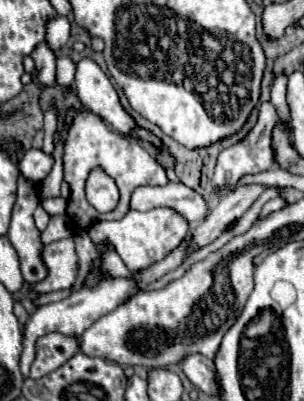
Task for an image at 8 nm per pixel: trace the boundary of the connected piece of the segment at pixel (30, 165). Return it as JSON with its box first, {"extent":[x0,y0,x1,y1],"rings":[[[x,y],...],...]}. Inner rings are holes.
{"extent":[18,149,54,183],"rings":[[[28,149],[28,151],[20,157],[20,163],[18,163],[20,171],[22,171],[28,179],[32,179],[34,183],[38,183],[40,179],[44,179],[44,177],[50,173],[52,165],[54,165],[54,157],[48,155],[48,153],[44,153],[42,149]]]}

